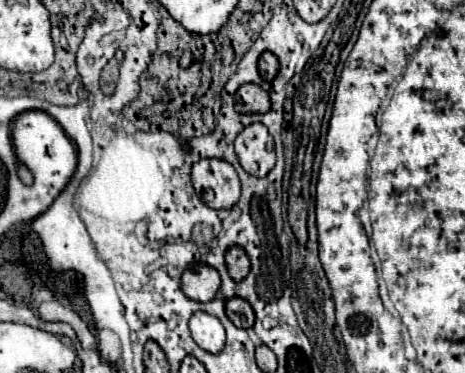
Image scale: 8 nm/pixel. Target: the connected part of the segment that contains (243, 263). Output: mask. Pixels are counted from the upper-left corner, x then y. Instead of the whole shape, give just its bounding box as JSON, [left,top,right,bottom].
[225,247,249,281]

